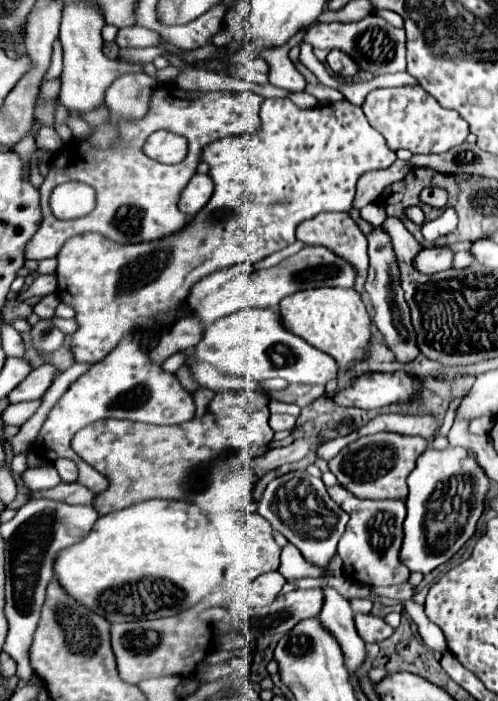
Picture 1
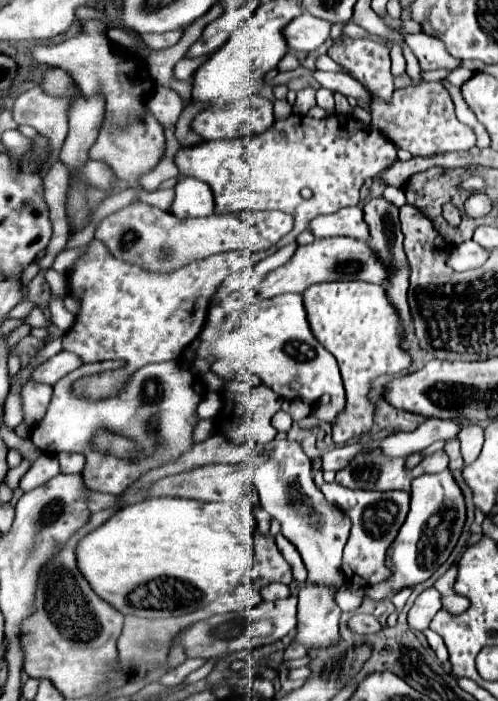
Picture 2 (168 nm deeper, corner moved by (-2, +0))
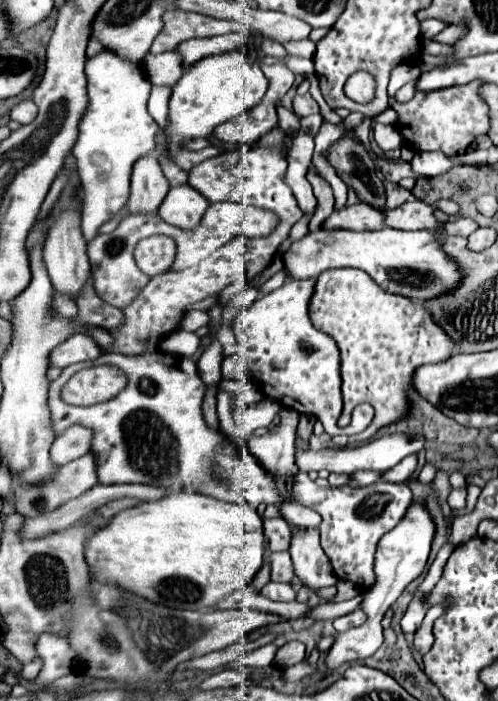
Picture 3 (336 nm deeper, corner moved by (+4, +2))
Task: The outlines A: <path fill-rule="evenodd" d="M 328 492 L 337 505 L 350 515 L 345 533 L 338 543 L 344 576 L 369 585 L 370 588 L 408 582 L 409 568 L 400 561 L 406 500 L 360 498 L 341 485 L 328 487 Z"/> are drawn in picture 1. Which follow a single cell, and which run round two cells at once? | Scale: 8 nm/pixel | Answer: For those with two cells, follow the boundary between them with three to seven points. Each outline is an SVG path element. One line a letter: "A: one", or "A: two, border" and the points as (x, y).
A: one

